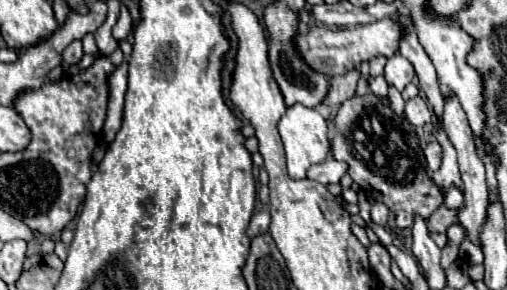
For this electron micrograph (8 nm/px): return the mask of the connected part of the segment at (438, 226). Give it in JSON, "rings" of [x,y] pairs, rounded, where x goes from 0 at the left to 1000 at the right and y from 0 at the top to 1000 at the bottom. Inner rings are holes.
{"rings":[[[872,707],[868,728],[860,728],[860,741],[852,741],[852,755],[844,762],[844,790],[848,790],[848,797],[880,803],[880,783],[892,776],[892,769],[903,769],[903,755],[899,755],[899,728],[880,721],[880,707]]]}

